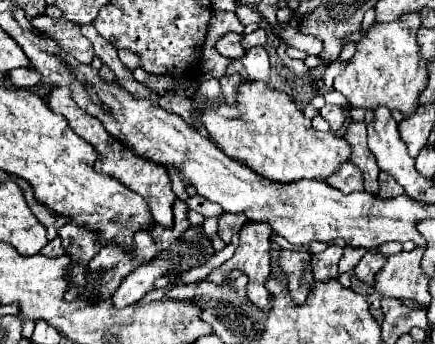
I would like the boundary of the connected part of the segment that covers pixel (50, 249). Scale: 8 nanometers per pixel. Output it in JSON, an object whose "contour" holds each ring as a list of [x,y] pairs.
{"contour":[[[57,236],[57,238],[49,240],[49,242],[41,248],[41,252],[43,252],[45,256],[57,256],[57,254],[63,254],[65,248],[63,248],[63,244],[61,244],[61,238]]]}

